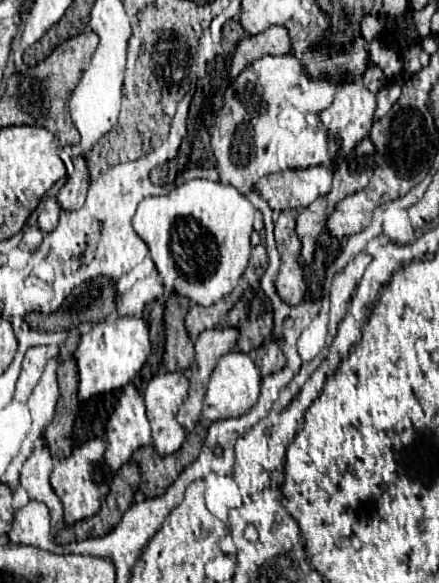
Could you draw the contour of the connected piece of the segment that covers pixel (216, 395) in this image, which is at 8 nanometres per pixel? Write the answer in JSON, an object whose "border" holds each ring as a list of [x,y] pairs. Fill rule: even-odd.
{"border":[[[228,352],[218,360],[218,366],[212,372],[212,378],[208,382],[206,400],[202,408],[202,416],[210,422],[236,418],[246,414],[260,396],[260,370],[256,368],[254,360],[246,352]]]}

